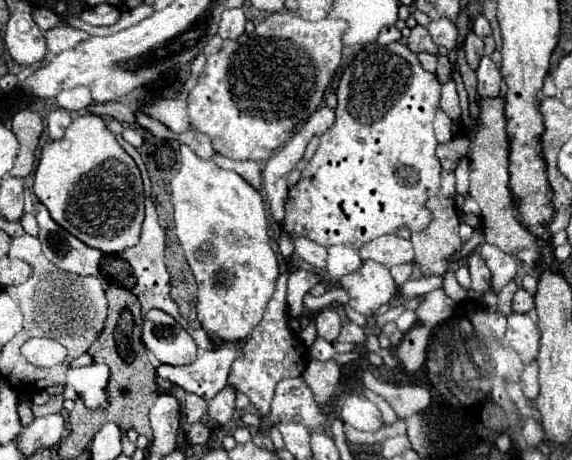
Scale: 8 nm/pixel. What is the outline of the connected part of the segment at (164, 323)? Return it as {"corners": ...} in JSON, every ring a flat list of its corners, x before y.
{"corners":[[150,310,144,316,142,342,162,364,184,366,196,360,196,342,192,336,162,310]]}

